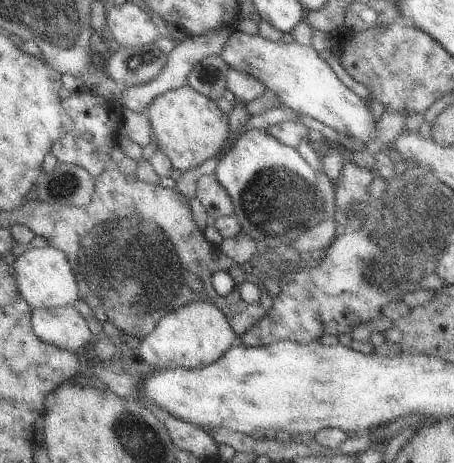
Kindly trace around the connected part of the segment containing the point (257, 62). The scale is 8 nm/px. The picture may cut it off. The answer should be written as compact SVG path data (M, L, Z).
M236 31L220 55L228 66L252 75L266 88L273 90L283 105L295 112L312 116L339 133L354 136L359 144L376 138L378 122L372 119L369 102L338 79L326 61L318 56L315 46L302 45L295 40L290 43L274 42L260 35Z

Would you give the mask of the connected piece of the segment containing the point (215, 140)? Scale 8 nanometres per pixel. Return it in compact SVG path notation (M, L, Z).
M188 83L158 95L147 108L153 140L171 160L176 174L192 170L218 155L229 140L229 116L213 100L196 92Z

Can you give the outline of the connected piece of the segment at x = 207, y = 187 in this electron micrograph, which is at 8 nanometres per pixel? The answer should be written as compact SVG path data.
M213 173L199 178L195 196L202 203L205 212L215 219L235 214L230 195Z

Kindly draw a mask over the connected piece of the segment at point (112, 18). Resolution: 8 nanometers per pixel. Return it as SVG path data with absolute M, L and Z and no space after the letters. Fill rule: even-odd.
M129 1L112 7L106 20L112 36L122 48L144 46L160 35L150 15Z

